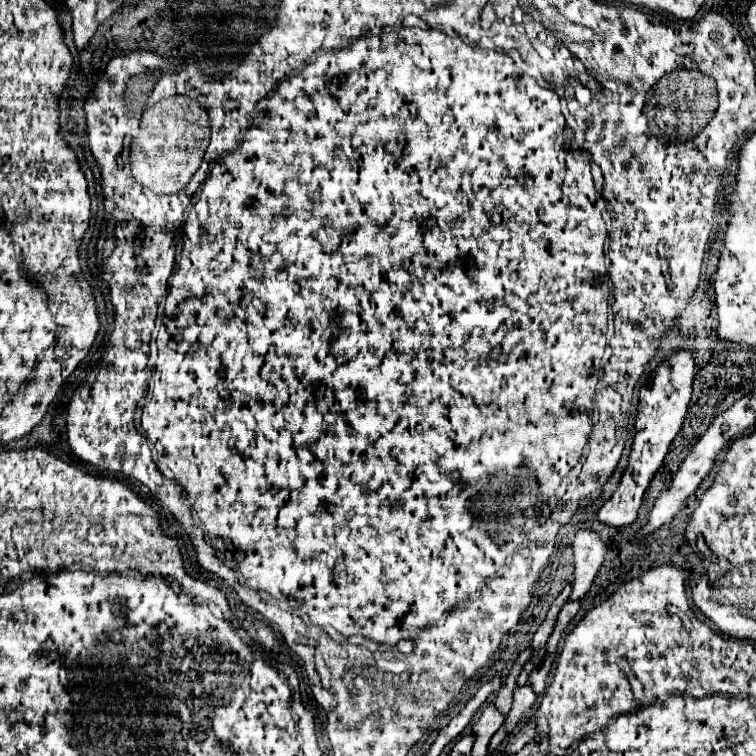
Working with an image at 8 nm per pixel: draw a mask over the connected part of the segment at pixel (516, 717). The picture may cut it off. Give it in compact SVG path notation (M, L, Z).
M521 685L521 687L515 689L513 707L511 707L511 711L509 711L509 715L507 715L507 721L505 721L505 725L503 725L507 733L511 733L511 731L517 727L517 723L529 713L531 705L535 703L535 699L537 699L537 695L535 695L535 691L533 691L531 685Z

